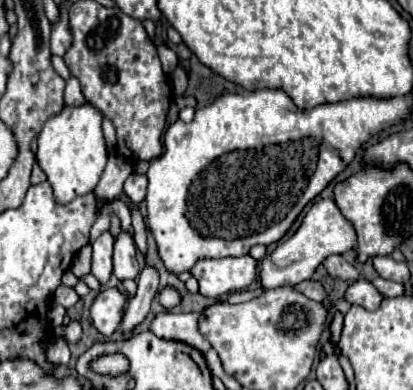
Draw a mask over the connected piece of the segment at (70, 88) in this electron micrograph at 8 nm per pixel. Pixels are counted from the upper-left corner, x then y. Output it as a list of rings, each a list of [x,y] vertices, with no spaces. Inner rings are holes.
[[[71,77],[67,81],[67,89],[65,89],[65,103],[67,105],[81,105],[83,103],[83,93],[81,93],[81,85],[75,77]]]

